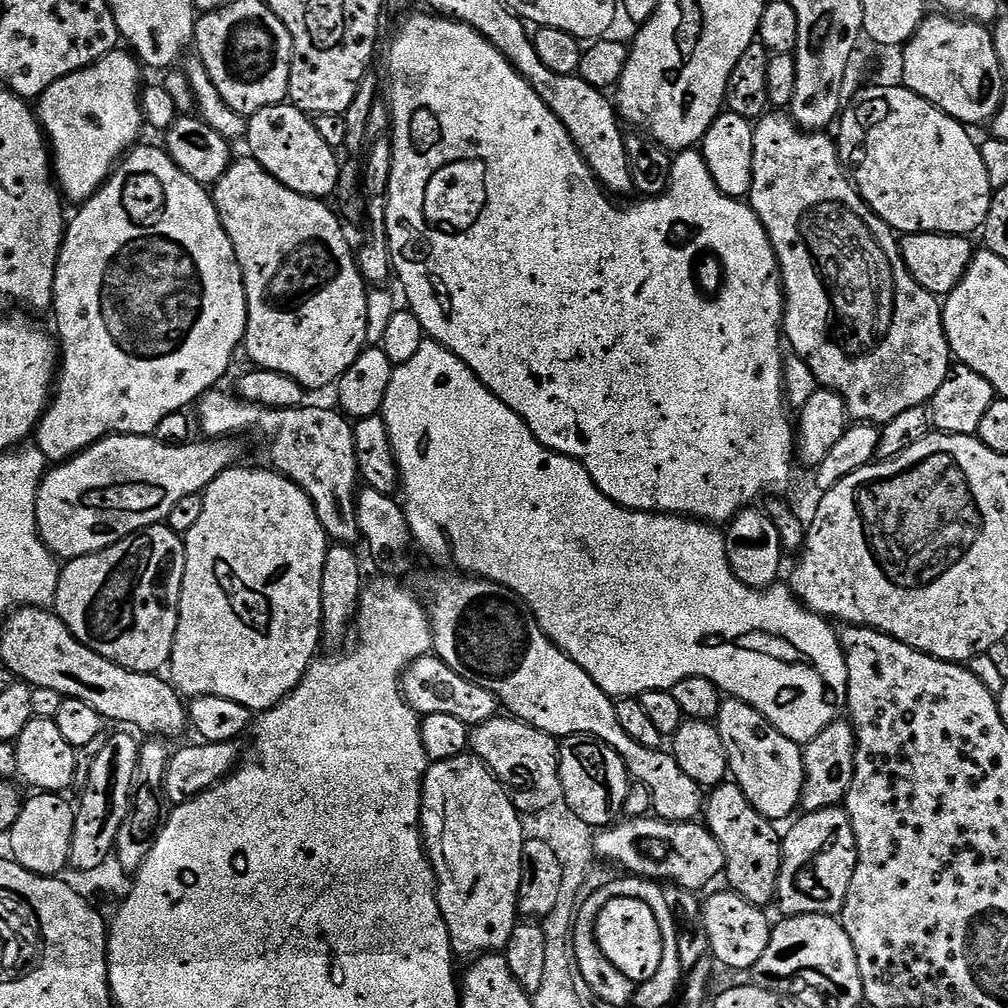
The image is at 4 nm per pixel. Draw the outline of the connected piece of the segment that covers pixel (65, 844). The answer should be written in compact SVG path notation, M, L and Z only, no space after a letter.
M40 792L23 801L18 818L6 840L12 847L11 859L39 876L59 877L72 859L72 835L76 821L76 808L63 795Z

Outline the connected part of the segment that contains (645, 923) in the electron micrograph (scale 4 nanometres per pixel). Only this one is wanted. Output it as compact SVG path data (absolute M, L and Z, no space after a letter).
M618 898L605 905L597 916L596 936L602 954L606 954L620 976L630 978L633 982L655 977L662 962L663 940L654 911L645 902L634 898Z

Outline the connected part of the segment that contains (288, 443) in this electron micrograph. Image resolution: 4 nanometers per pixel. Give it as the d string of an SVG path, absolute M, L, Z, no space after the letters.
M213 390L200 397L199 431L201 428L208 438L228 438L236 434L232 432L248 431L264 436L264 444L268 447L267 463L280 475L294 480L310 497L322 526L333 541L355 545L355 540L361 539L356 513L360 471L349 417L335 407L261 408L259 404L250 404L220 391Z

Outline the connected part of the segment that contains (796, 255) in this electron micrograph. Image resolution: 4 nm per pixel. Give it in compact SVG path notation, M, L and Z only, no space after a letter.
M776 110L760 117L754 128L754 166L752 167L752 190L750 203L756 217L762 222L766 234L772 243L774 254L780 262L780 277L784 281L784 327L783 335L792 343L791 351L808 364L817 385L838 393L848 407L849 417L853 421L883 426L889 424L905 410L927 405L933 394L942 386L948 376L954 357L948 346L948 335L944 332L944 313L942 304L906 270L900 253L900 240L897 233L889 228L885 220L879 220L871 208L865 204L856 191L845 165L840 159L837 141L823 131L805 132L801 130L791 115Z

